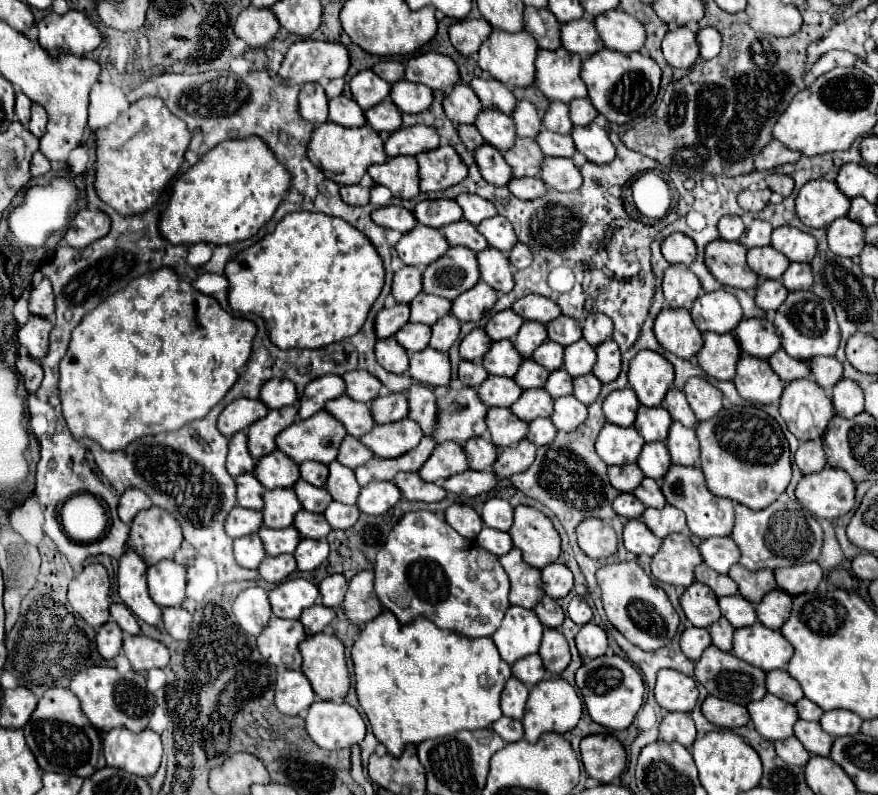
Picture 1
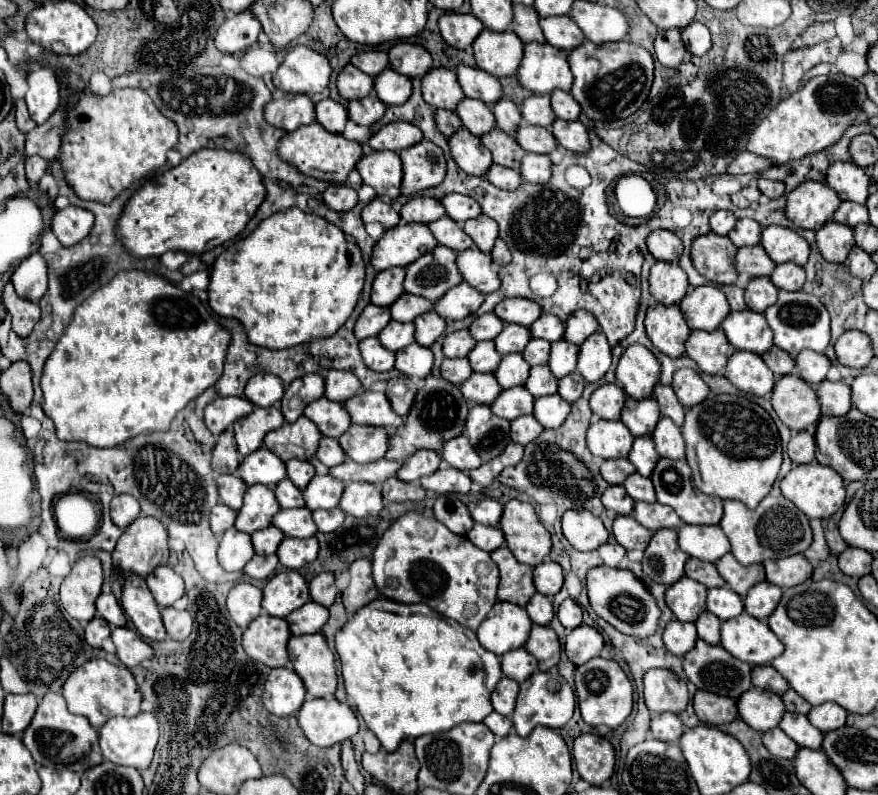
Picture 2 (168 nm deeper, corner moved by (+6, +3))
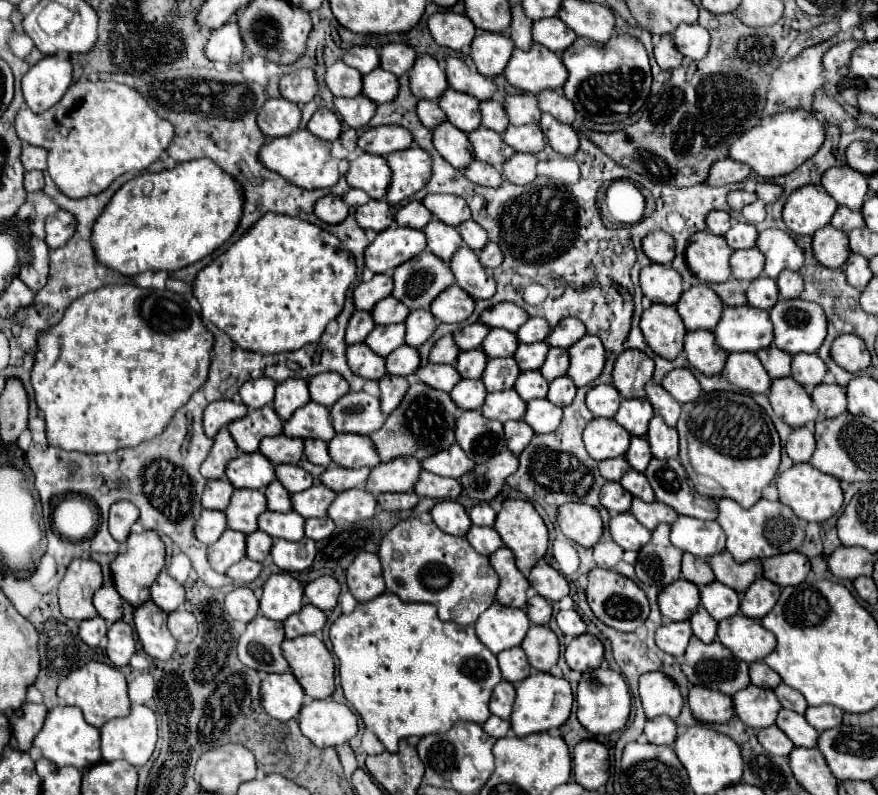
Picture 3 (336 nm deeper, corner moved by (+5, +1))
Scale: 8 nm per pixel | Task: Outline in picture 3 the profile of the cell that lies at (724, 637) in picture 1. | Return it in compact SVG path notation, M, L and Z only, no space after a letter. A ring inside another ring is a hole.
M700 605L694 615L690 617L692 623L692 631L694 635L704 641L704 643L712 643L716 639L716 631L718 631L718 623L710 617L710 613Z

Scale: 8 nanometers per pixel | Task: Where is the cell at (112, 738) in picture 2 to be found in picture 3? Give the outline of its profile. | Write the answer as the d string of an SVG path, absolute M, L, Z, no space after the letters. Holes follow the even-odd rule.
M132 705L128 717L108 721L100 733L104 761L124 759L134 767L142 767L156 747L156 715L146 705Z

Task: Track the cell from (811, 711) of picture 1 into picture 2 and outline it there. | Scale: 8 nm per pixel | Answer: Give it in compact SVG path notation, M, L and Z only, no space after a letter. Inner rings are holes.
M791 687L787 689L787 693L783 693L783 695L781 695L781 699L783 699L783 703L785 703L787 711L797 711L797 713L807 715L807 713L809 713L809 709L811 709L811 703L807 703L807 701L805 701L797 691L793 691Z

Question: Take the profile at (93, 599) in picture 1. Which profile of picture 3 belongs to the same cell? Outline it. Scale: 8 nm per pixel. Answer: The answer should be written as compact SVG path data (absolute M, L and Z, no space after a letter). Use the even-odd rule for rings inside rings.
M74 559L58 587L60 611L74 621L96 617L92 595L102 587L100 565L92 559Z

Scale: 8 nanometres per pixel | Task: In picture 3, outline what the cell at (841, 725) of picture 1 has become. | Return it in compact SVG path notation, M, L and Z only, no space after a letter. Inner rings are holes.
M820 705L820 707L808 707L804 713L806 721L816 731L826 731L832 727L838 727L842 723L842 711L832 705Z

